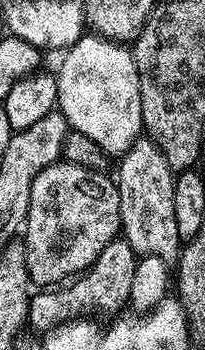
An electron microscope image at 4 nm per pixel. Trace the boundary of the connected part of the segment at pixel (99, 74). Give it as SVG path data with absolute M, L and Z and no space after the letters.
M84 34L61 58L61 64L56 68L57 109L75 133L82 134L106 153L121 157L131 149L143 131L141 88L138 84L137 64L131 51L125 45L106 41L93 34Z

